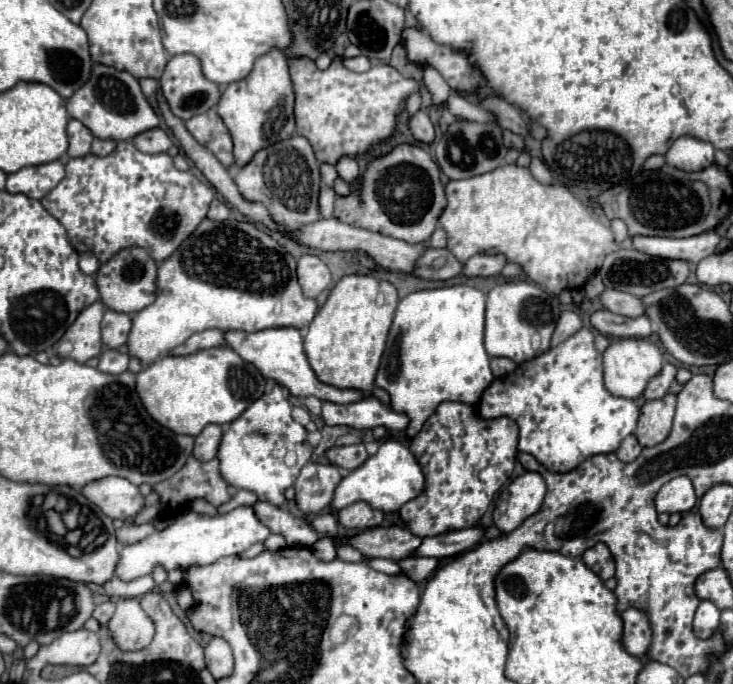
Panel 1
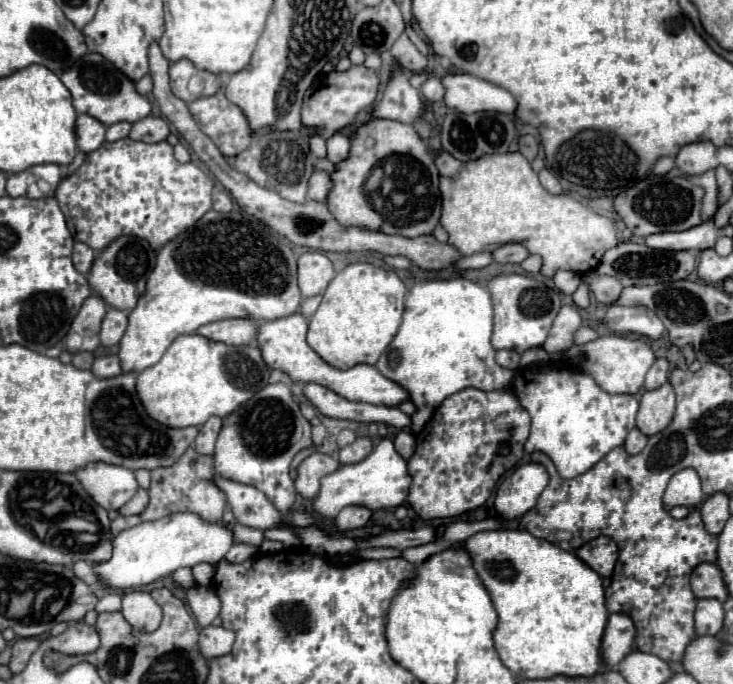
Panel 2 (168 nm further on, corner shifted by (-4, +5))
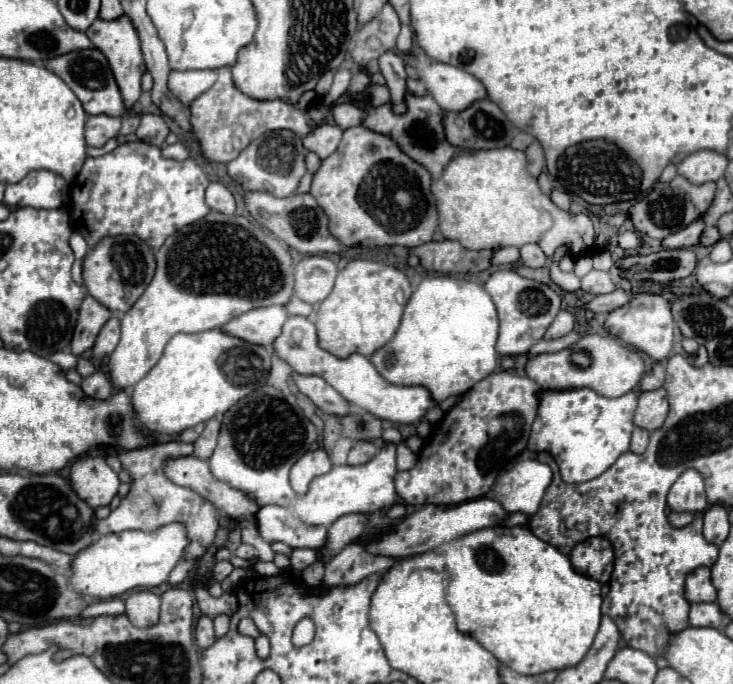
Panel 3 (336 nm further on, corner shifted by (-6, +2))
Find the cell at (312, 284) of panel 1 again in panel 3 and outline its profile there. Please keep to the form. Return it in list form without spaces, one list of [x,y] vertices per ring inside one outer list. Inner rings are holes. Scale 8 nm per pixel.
[[[308,256],[296,264],[294,292],[308,304],[322,302],[334,288],[338,268],[326,256]]]

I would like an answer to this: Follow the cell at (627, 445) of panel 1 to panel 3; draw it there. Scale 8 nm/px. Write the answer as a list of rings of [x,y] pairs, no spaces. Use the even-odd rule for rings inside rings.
[[[634,428],[632,432],[632,442],[630,442],[630,450],[636,452],[636,454],[642,454],[648,446],[648,436],[650,432],[648,430],[642,430],[642,428]]]

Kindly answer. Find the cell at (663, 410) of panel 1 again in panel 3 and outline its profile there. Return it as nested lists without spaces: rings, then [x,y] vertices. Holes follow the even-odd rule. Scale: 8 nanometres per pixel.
[[[664,388],[642,392],[638,396],[638,408],[634,414],[634,424],[638,428],[654,432],[656,428],[660,428],[664,424],[666,414],[668,414],[668,398],[666,398]]]

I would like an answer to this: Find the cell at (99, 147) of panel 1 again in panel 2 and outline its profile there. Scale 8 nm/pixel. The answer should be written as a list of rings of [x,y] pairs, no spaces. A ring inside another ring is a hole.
[[[116,123],[116,125],[110,125],[108,129],[106,129],[106,141],[108,143],[114,143],[114,141],[118,141],[118,139],[124,139],[128,133],[130,133],[130,123]]]

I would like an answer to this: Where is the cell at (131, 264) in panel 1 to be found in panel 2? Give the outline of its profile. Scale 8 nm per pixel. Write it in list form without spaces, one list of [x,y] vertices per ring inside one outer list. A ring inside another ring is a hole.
[[[118,237],[94,259],[88,281],[90,281],[90,287],[110,307],[116,307],[122,311],[132,311],[138,305],[138,299],[146,291],[146,279],[152,273],[154,263],[156,263],[156,251],[146,241],[136,239],[136,237]]]

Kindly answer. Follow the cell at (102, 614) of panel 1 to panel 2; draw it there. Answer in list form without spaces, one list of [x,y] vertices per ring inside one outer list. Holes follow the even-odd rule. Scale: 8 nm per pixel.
[[[110,593],[106,597],[102,597],[96,605],[96,611],[98,613],[104,613],[104,611],[120,611],[120,597],[116,593]]]

